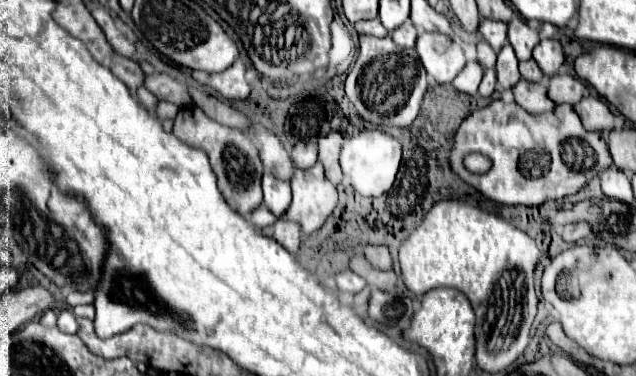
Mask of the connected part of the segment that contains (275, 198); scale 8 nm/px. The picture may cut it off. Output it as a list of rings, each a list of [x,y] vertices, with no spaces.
[[[271,173],[263,175],[263,205],[277,217],[281,217],[291,203],[291,187],[287,181],[273,177]]]

